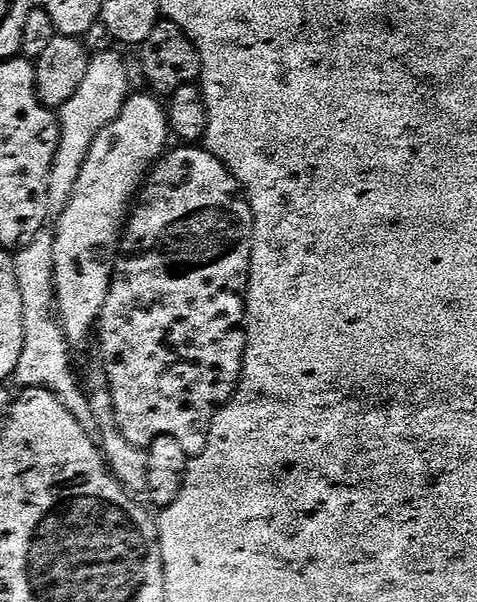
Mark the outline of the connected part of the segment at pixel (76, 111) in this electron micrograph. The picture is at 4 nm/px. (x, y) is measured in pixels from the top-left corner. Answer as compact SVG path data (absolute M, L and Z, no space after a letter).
M101 51L98 55L94 54L89 61L87 77L83 77L83 85L79 85L75 97L59 109L60 118L69 119L69 123L66 120L61 123L61 144L57 146L57 159L53 162L51 183L56 190L58 187L64 193L72 192L95 137L121 112L130 94L129 71L120 53Z

